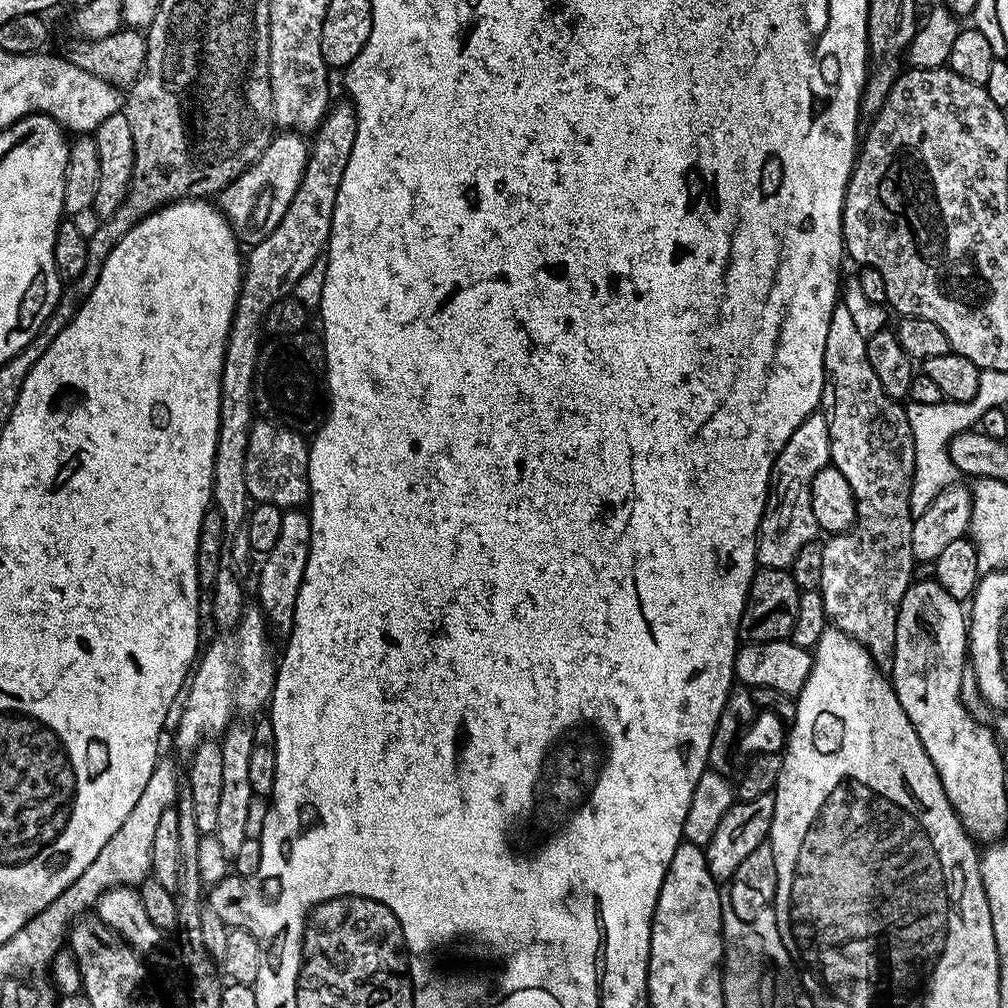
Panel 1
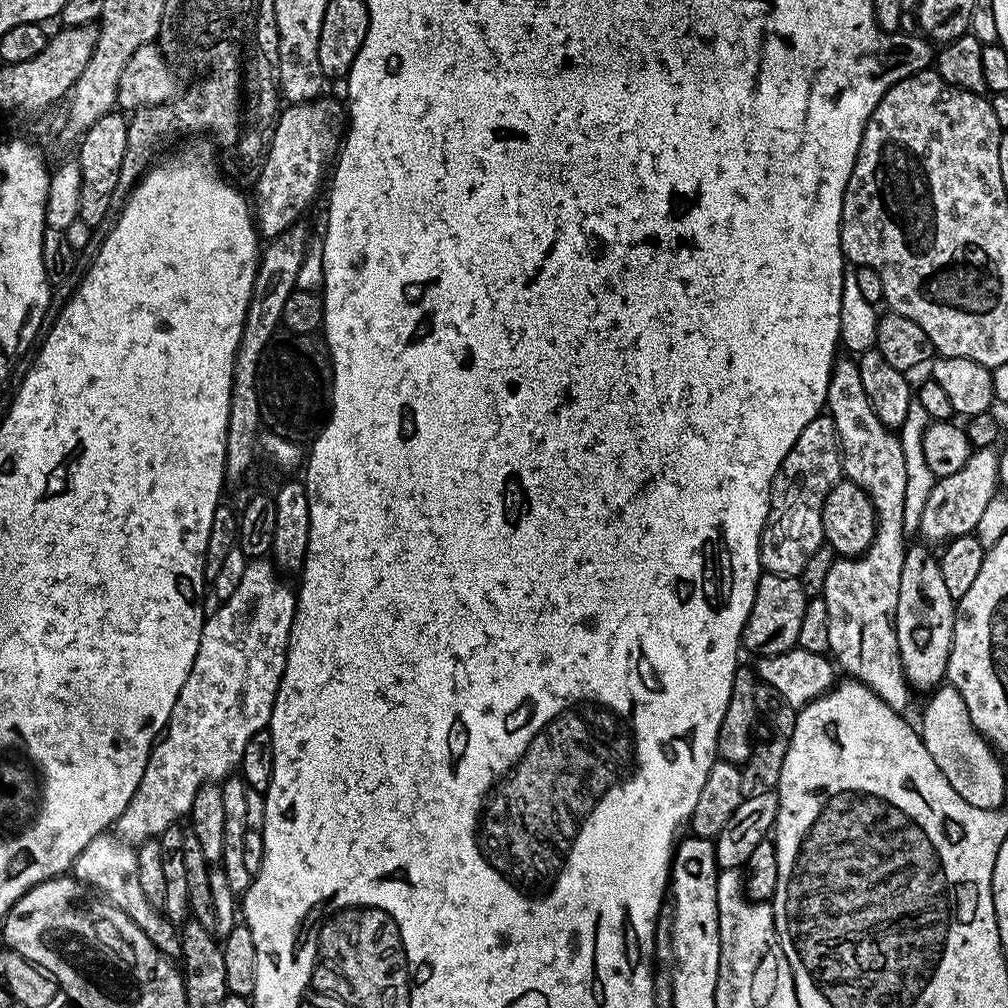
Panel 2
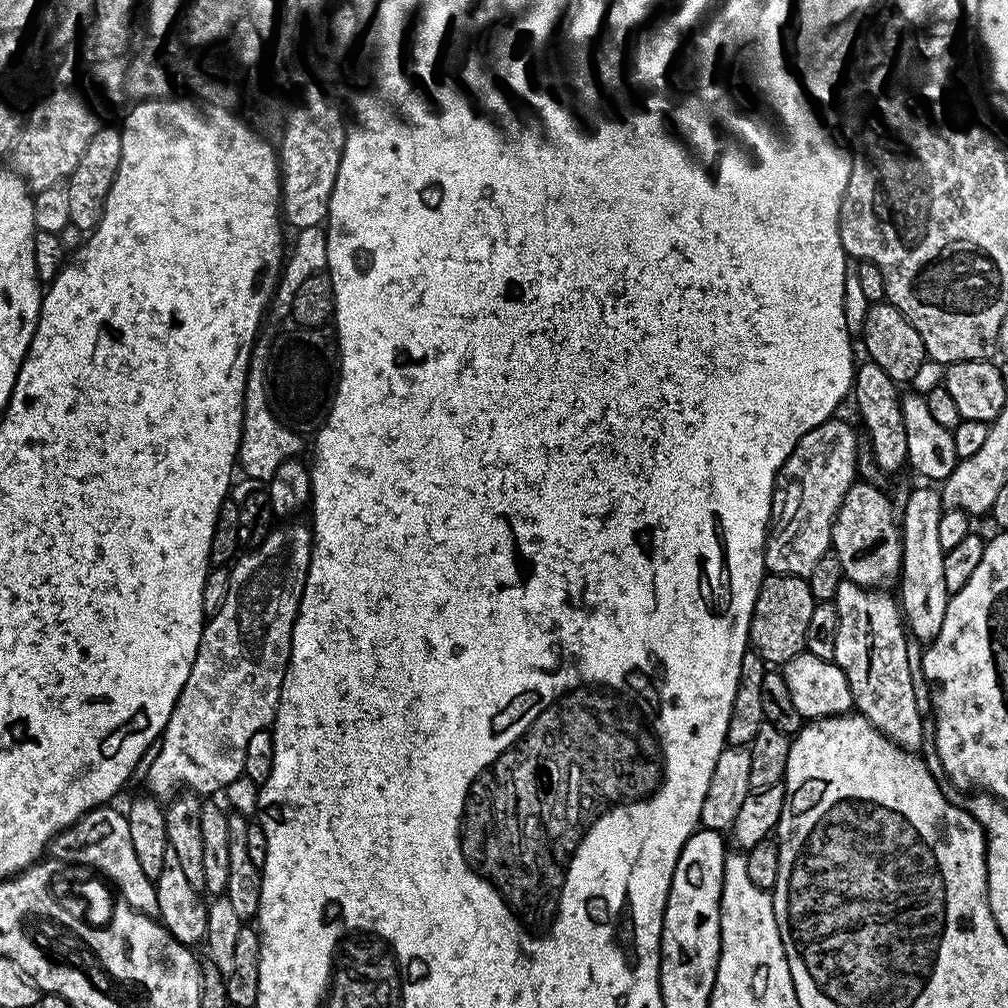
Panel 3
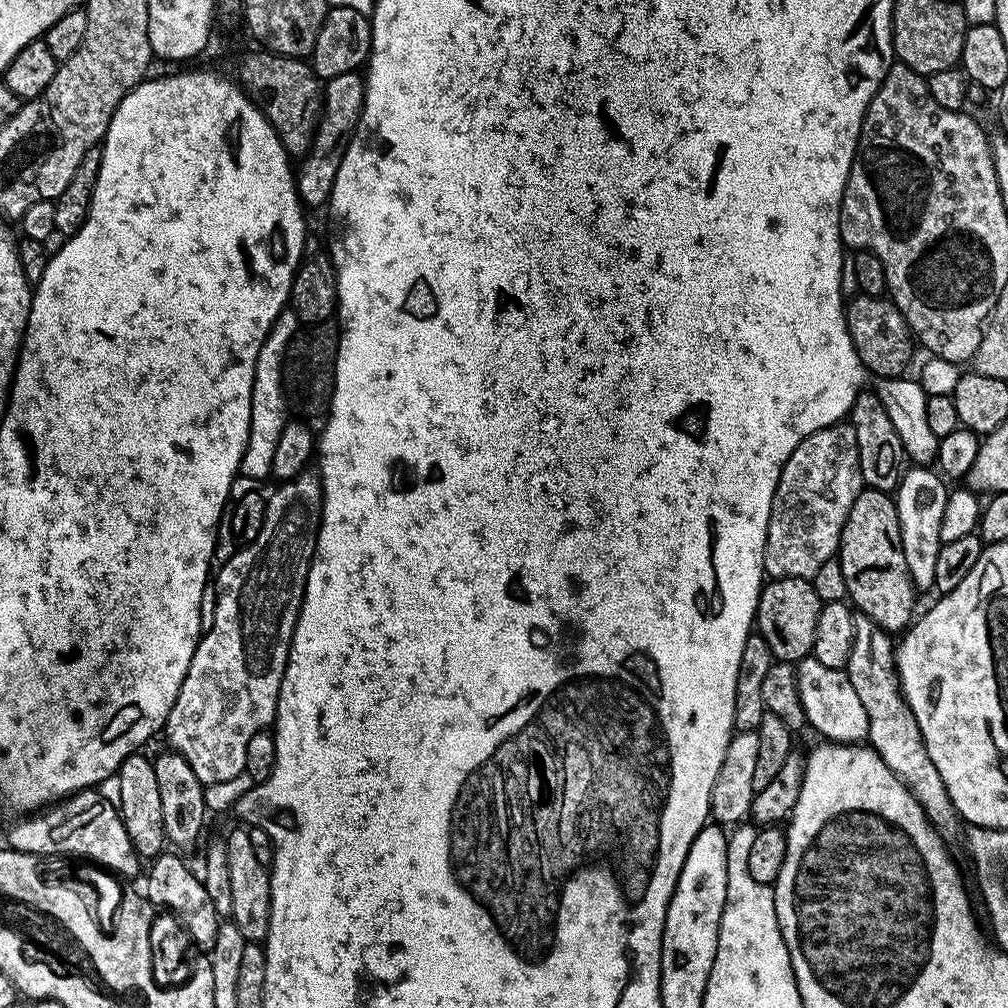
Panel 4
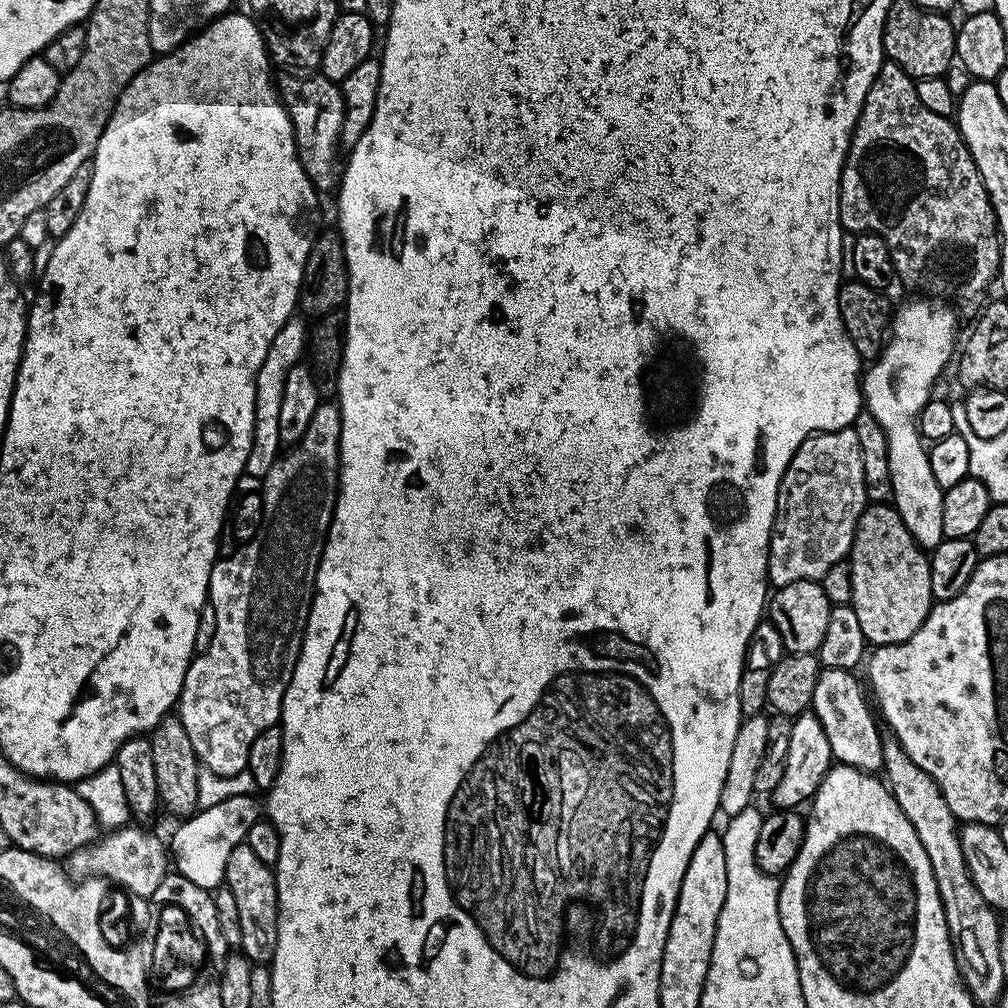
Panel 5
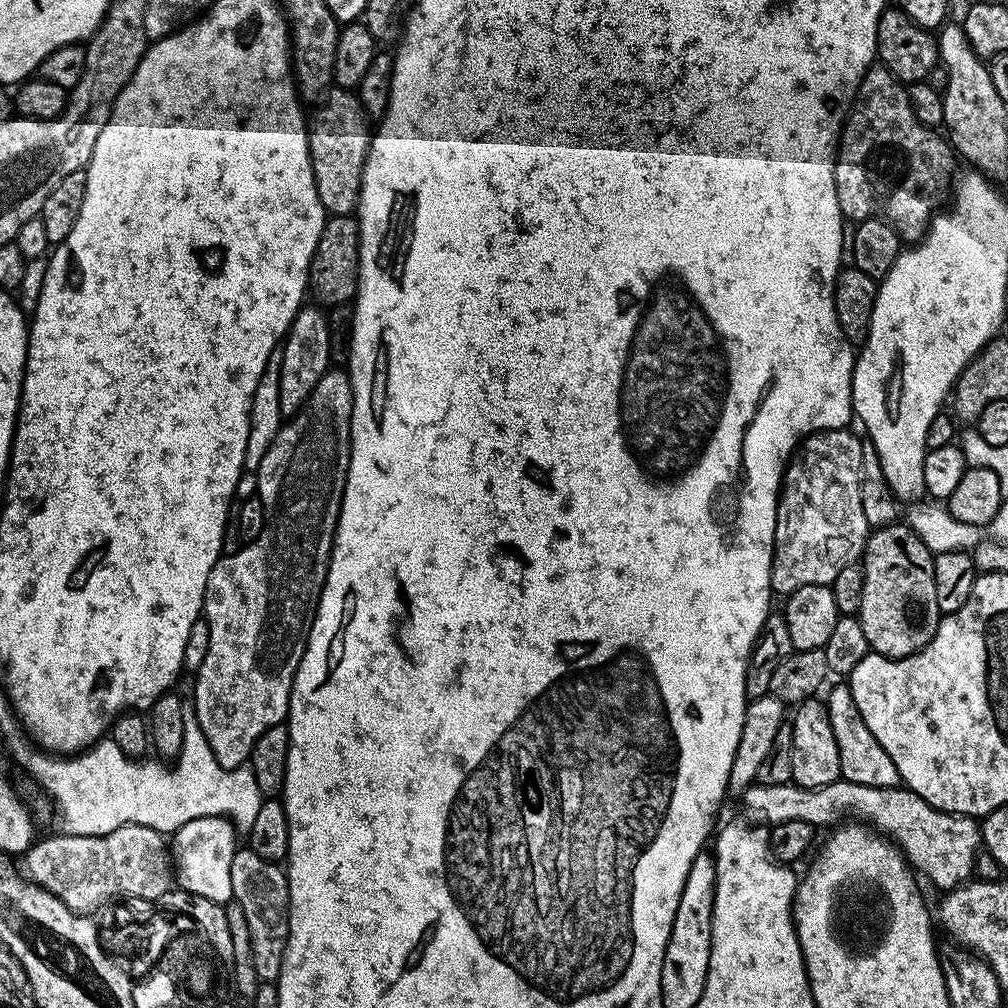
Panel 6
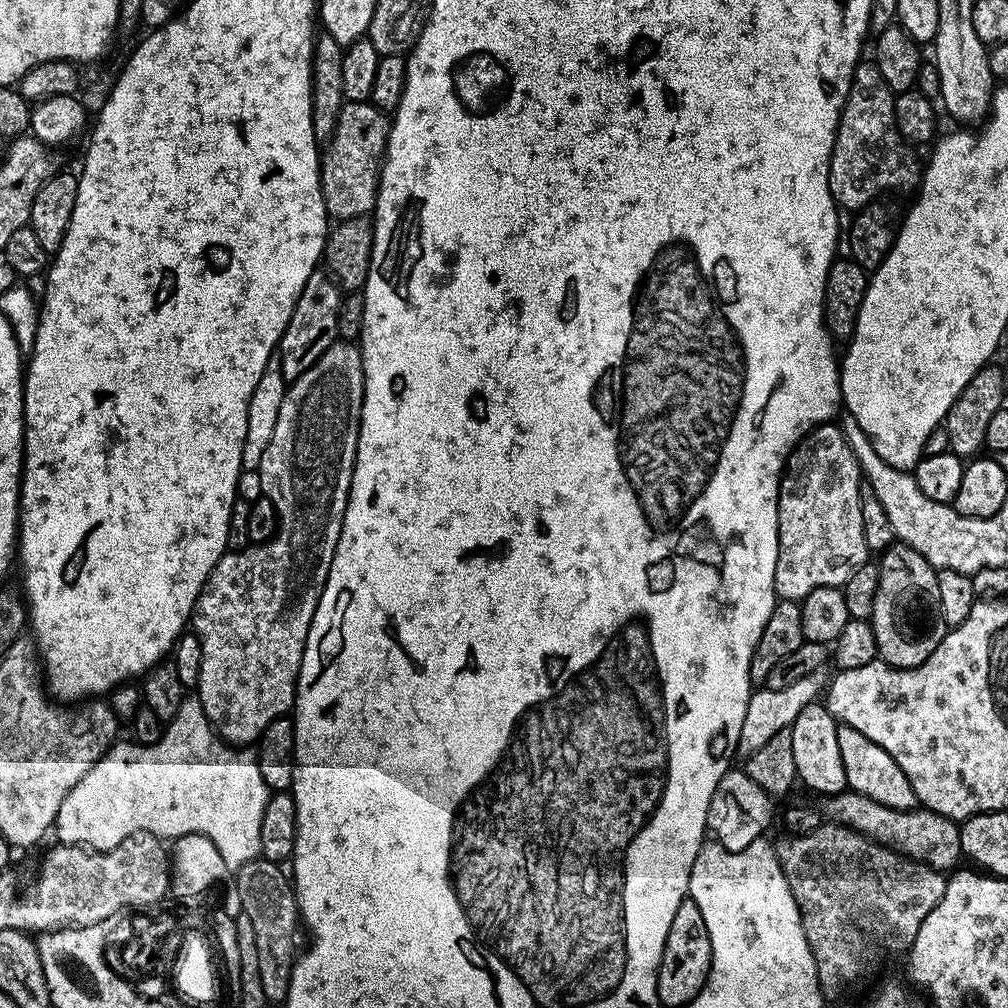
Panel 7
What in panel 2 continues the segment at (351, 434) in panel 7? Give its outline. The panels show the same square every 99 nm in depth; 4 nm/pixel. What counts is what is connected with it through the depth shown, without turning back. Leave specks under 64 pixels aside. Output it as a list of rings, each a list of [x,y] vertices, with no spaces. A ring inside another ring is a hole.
[[[256,558],[245,566],[245,574],[230,598],[219,605],[216,613],[209,615],[198,642],[198,654],[190,674],[174,702],[168,727],[157,739],[146,762],[142,782],[134,790],[134,798],[126,806],[114,825],[115,835],[121,841],[139,846],[159,838],[176,820],[184,820],[194,802],[194,794],[203,784],[220,782],[237,771],[242,750],[254,734],[265,731],[272,717],[272,707],[278,694],[280,679],[288,657],[288,643],[296,613],[296,592],[287,584],[275,564],[268,558]]]

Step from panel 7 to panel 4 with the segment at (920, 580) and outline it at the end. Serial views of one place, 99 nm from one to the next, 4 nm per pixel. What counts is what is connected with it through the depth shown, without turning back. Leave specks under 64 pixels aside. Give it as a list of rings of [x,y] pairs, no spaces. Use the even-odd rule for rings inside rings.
[[[867,486],[861,487],[858,498],[854,498],[854,506],[850,506],[850,514],[846,514],[846,526],[842,526],[838,559],[845,579],[847,599],[859,615],[869,616],[879,628],[883,628],[889,634],[903,633],[913,623],[912,611],[916,608],[918,589],[908,573],[906,554],[902,554],[898,510],[895,499],[889,493],[879,492]]]

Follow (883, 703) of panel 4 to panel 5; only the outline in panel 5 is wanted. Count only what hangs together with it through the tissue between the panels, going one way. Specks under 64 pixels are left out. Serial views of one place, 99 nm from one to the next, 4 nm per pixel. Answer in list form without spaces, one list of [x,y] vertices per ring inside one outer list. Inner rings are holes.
[[[896,739],[884,740],[882,754],[882,772],[888,787],[892,790],[892,796],[898,802],[898,806],[902,806],[902,814],[910,818],[926,854],[930,854],[930,868],[934,870],[938,882],[938,892],[946,914],[946,926],[952,946],[956,949],[956,965],[960,971],[960,978],[977,1005],[995,1005],[999,1001],[1000,993],[1006,988],[1006,973],[1002,970],[1000,953],[1002,929],[996,921],[997,909],[991,908],[982,898],[978,886],[974,886],[972,876],[968,872],[966,858],[960,845],[960,828],[956,815],[950,810],[938,782],[934,782],[934,778],[930,778],[926,770],[910,762],[910,758]]]

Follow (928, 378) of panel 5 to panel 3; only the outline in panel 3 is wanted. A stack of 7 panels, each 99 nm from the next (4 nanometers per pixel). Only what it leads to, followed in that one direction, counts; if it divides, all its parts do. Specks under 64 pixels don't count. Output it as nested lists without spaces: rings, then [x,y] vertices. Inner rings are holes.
[[[935,487],[916,488],[904,500],[904,512],[899,517],[900,543],[902,544],[902,558],[900,559],[900,579],[898,581],[898,603],[906,621],[906,628],[913,637],[923,642],[931,642],[942,628],[942,618],[946,618],[946,606],[950,593],[946,590],[946,577],[942,575],[944,565],[944,550],[938,540],[938,524],[942,513],[940,494]]]

